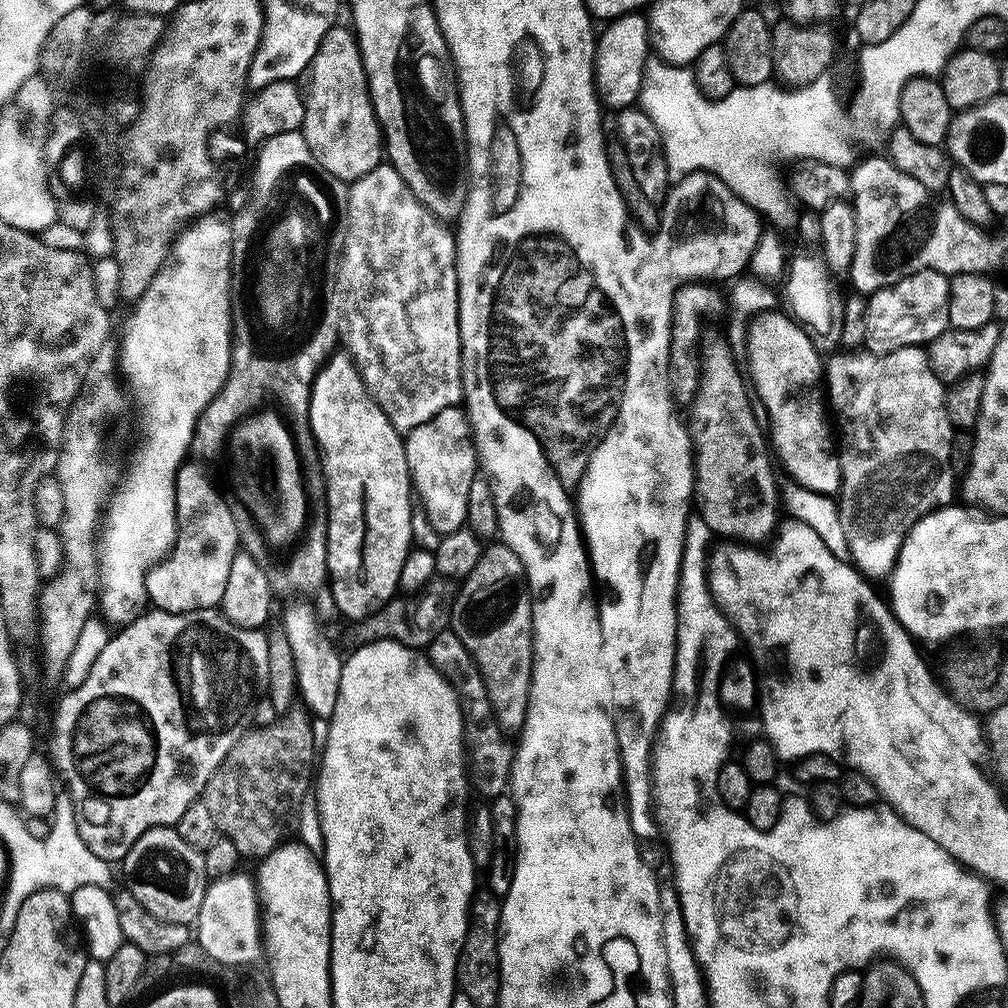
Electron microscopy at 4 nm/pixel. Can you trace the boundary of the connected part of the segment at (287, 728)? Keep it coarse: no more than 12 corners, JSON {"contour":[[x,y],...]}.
{"contour":[[309,713],[256,726],[204,787],[241,857],[293,835],[318,740]]}

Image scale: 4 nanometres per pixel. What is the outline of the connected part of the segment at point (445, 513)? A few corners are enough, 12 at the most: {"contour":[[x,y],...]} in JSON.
{"contour":[[467,411],[407,433],[415,495],[441,534],[465,527],[478,475]]}

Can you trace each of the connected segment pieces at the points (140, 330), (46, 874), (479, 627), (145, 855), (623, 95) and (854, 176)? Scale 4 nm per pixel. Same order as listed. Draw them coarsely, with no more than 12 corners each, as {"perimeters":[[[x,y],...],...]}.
{"perimeters":[[[231,227],[180,234],[124,332],[148,437],[98,604],[136,619],[176,542],[176,467],[231,370]],[[57,789],[46,839],[13,836],[23,891],[107,889],[111,865],[77,830],[76,807]],[[492,543],[459,585],[450,630],[501,728],[524,727],[532,593]],[[175,827],[125,854],[126,890],[154,918],[195,925],[210,877]],[[635,11],[599,33],[596,91],[619,110],[639,101],[650,23]],[[887,155],[850,172],[852,284],[991,273],[1000,244]]]}

